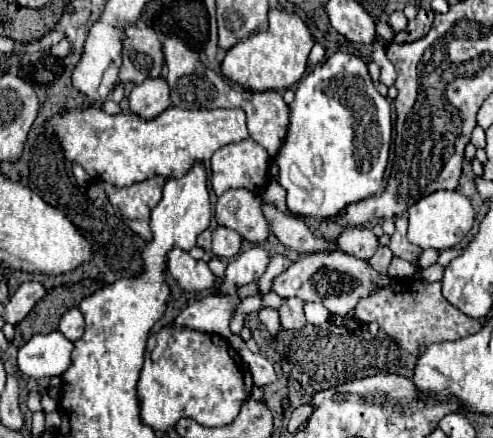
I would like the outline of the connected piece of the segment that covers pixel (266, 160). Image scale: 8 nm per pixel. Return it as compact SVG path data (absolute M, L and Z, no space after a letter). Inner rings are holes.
M251 138L223 146L211 158L211 188L217 196L221 196L225 190L237 190L237 188L245 188L259 196L269 184L269 166L271 166L269 152Z

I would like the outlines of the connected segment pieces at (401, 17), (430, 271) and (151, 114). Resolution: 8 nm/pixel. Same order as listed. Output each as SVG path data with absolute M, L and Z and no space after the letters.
M395 10L395 12L389 16L389 24L391 24L391 28L393 28L395 32L401 32L401 30L407 28L407 18L405 18L405 14L403 14L401 10Z
M433 264L433 266L423 268L413 274L413 278L421 278L423 282L437 282L437 280L441 280L441 276L443 276L443 266L439 266L439 264Z
M147 78L145 82L137 84L131 90L129 102L131 102L133 114L137 114L145 120L153 120L171 106L169 86L163 78Z

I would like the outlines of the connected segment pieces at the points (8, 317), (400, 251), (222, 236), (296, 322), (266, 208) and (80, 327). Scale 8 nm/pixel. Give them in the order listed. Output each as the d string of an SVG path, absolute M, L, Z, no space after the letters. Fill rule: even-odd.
M39 282L21 284L19 290L1 306L1 320L13 326L19 324L45 294L47 292Z
M407 214L399 216L397 222L395 222L395 232L391 236L391 244L389 244L391 252L397 256L397 258L403 258L403 260L409 260L409 262L415 262L419 256L421 256L421 248L411 244L407 240Z
M219 226L213 230L213 254L217 258L233 258L241 250L243 238L225 226Z
M287 298L283 300L283 306L279 308L281 326L285 330L303 330L307 320L303 311L304 301L301 298Z
M263 200L261 210L269 222L269 232L273 236L277 236L277 240L283 246L287 246L295 252L319 252L319 250L331 252L331 250L337 250L335 240L327 242L323 238L313 236L313 232L309 230L309 226L305 224L303 218L293 216L293 214L285 214L277 206L273 206L271 202L265 202L265 200Z
M71 308L69 312L65 312L61 316L61 322L59 322L59 332L69 338L71 342L79 340L83 336L83 330L85 330L85 322L83 322L83 314L79 312L79 308Z

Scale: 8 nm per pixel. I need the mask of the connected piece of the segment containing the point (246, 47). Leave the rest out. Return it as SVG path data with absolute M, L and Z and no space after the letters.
M271 8L271 24L265 32L251 34L249 38L237 42L233 48L227 50L227 56L221 62L223 74L243 86L245 90L279 90L279 88L291 88L297 84L307 70L307 56L313 48L313 34L305 20L291 12L291 10L279 10Z

